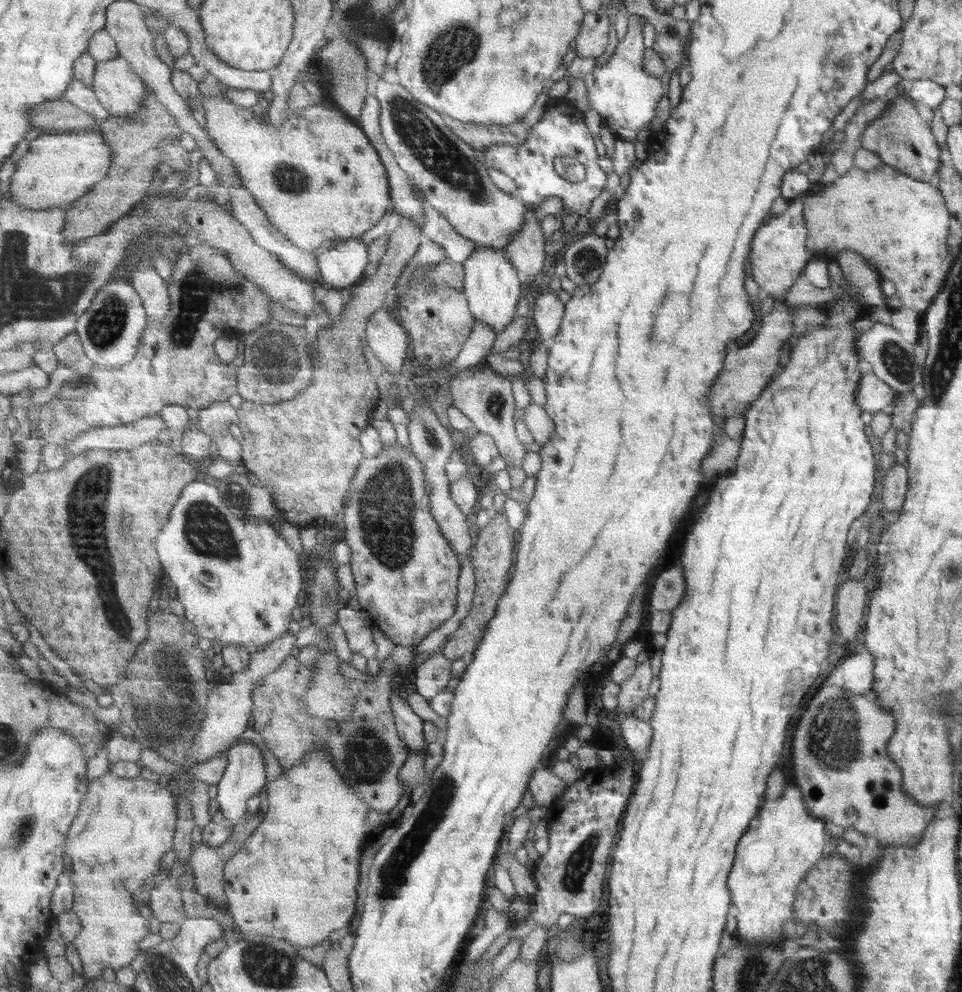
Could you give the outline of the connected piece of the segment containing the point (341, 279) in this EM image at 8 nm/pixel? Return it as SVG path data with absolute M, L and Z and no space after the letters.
M359 238L325 249L319 257L327 286L336 289L354 288L362 284L366 266L370 264L369 246Z

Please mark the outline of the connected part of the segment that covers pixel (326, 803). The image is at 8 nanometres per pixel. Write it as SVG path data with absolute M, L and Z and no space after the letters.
M312 751L304 756L303 762L297 765L296 768L285 769L284 775L267 784L270 809L255 833L248 839L248 842L245 842L245 847L229 860L226 867L225 891L229 896L230 911L244 934L283 938L301 948L319 945L332 938L340 930L346 930L351 926L357 914L356 908L358 908L356 902L358 902L358 886L360 886L360 876L362 876L360 866L362 866L363 854L370 843L370 834L374 832L374 828L368 823L370 810L373 808L365 801L363 794L356 787L349 785L349 782L340 774L340 770L336 770L330 751Z

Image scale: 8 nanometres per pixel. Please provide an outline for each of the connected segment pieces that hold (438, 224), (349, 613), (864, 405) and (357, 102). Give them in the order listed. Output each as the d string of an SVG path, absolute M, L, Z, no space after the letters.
M413 187L415 188L415 195L425 204L424 234L432 240L443 244L452 261L465 263L480 245L460 234L456 227L450 224L450 219L446 218L435 206L427 202L426 196L423 195L419 188Z
M350 605L342 609L340 625L347 634L350 648L361 652L366 658L378 658L378 644L374 640L373 626L366 624L361 612L354 610Z
M862 375L855 392L855 403L863 411L873 414L891 404L895 394L896 390L890 388L876 375Z
M340 35L336 39L332 39L320 51L319 67L329 75L330 84L332 88L328 88L330 93L334 96L338 107L342 108L353 119L356 119L358 125L362 124L362 113L366 106L366 99L368 95L368 74L370 74L370 64L367 57L360 49L356 42Z

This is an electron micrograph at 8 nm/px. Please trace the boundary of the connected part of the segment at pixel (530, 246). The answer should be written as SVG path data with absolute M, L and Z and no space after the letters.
M534 210L526 213L526 224L516 238L507 246L510 260L517 266L524 280L535 281L540 272L550 270L546 258L546 236L541 220Z

